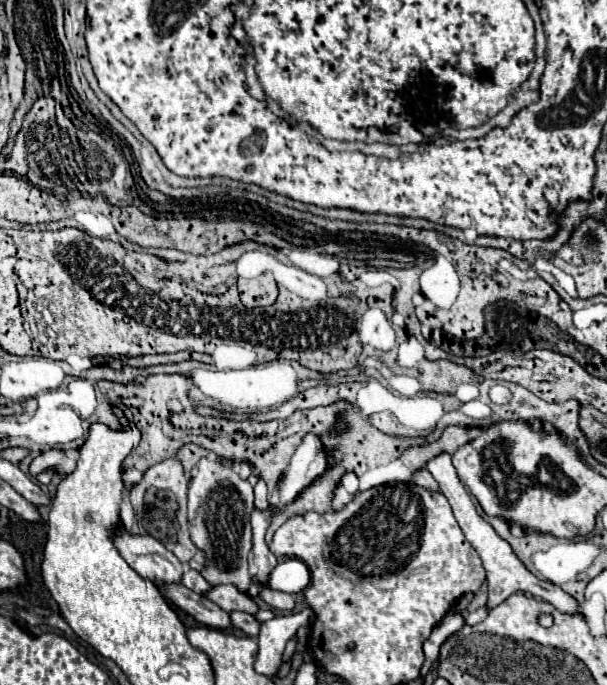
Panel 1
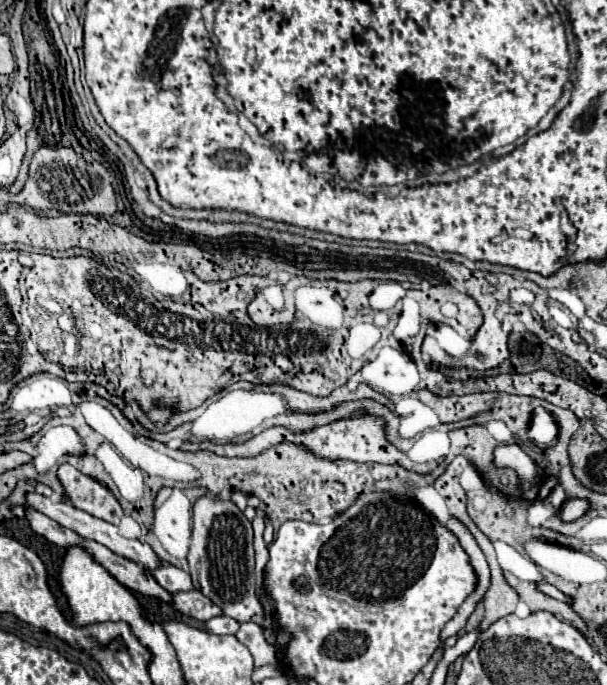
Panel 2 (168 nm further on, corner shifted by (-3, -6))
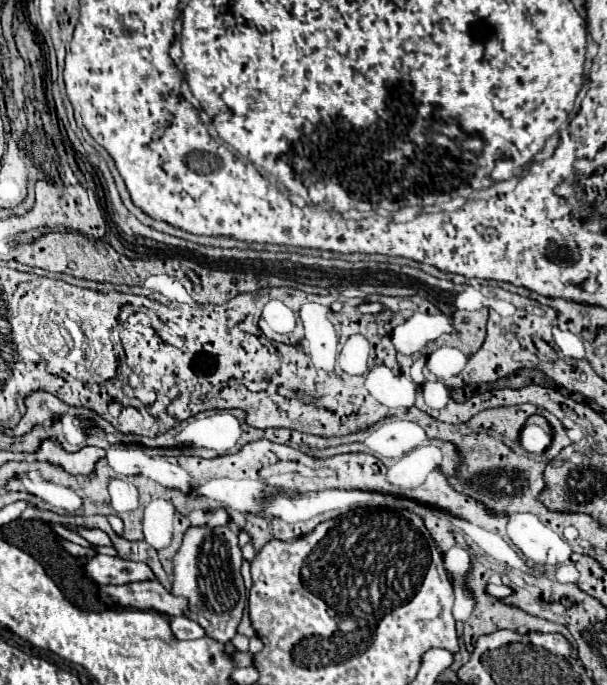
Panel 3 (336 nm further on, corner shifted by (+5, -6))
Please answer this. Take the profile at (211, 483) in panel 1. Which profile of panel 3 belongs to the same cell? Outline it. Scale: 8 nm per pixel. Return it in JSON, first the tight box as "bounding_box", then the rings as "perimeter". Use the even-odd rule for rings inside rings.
{"bounding_box":[172,526,246,644],"perimeter":[[[204,526],[188,528],[182,546],[174,556],[172,594],[184,596],[188,600],[184,616],[198,622],[208,638],[214,638],[222,644],[234,638],[246,606],[246,590],[240,576],[240,564],[242,552],[238,546],[238,536],[228,526],[214,530]]]}

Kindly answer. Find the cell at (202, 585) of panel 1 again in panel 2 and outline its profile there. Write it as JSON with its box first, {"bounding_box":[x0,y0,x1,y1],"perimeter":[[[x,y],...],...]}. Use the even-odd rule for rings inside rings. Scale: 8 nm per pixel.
{"bounding_box":[150,566,194,594],"perimeter":[[[162,566],[158,570],[152,570],[150,574],[158,580],[160,586],[164,586],[166,590],[170,590],[172,594],[194,590],[194,584],[192,584],[190,574],[186,570],[176,568],[176,566]]]}

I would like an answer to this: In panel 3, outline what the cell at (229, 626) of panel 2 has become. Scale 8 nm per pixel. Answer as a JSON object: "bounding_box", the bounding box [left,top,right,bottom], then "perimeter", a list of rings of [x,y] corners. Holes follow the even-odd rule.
{"bounding_box":[170,616,202,640],"perimeter":[[[176,616],[170,620],[170,628],[172,628],[172,634],[178,638],[178,640],[190,640],[190,638],[202,638],[202,626],[198,626],[194,620],[190,618],[184,618],[184,616]]]}

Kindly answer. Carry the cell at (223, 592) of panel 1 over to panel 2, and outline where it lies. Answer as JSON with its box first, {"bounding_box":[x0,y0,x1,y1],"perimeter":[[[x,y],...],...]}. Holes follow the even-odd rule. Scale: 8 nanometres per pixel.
{"bounding_box":[174,590,222,622],"perimeter":[[[200,590],[174,594],[174,608],[180,610],[182,614],[188,614],[202,622],[206,622],[214,616],[222,616],[222,608],[218,604],[214,604],[210,598],[206,598]]]}

